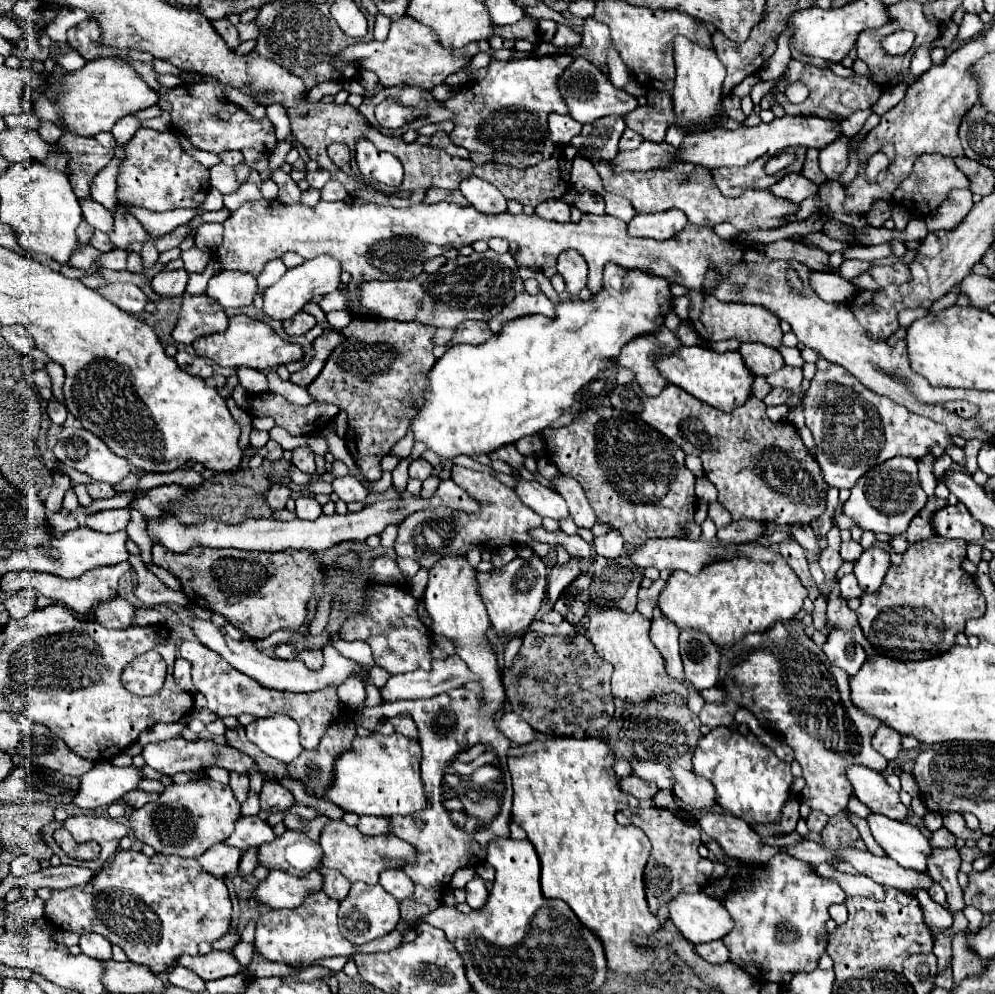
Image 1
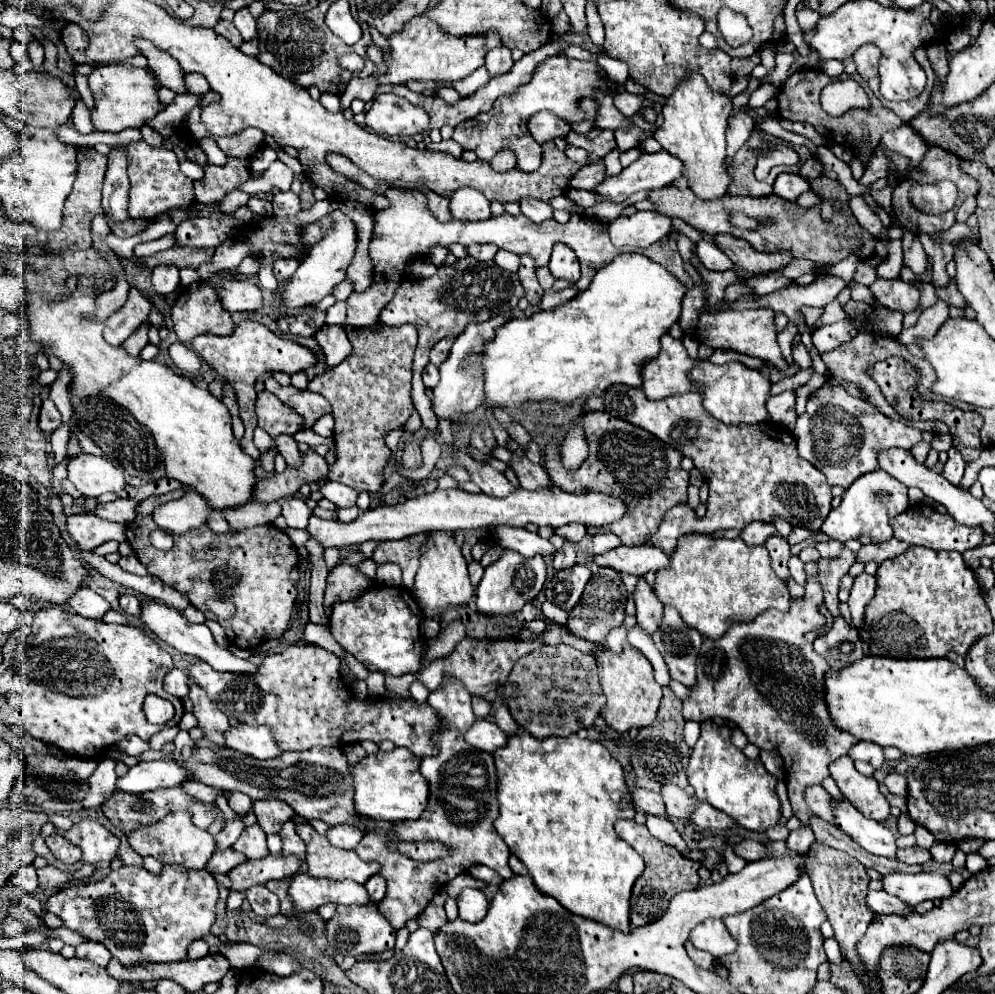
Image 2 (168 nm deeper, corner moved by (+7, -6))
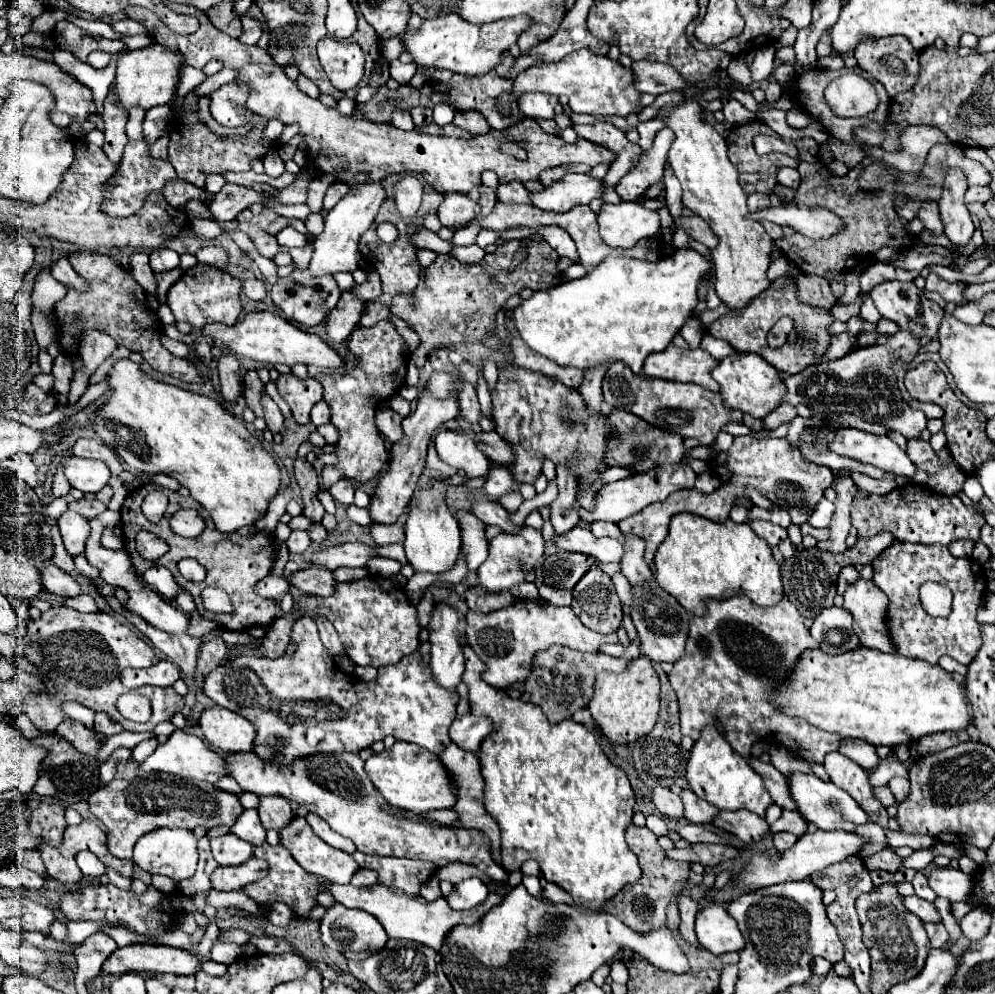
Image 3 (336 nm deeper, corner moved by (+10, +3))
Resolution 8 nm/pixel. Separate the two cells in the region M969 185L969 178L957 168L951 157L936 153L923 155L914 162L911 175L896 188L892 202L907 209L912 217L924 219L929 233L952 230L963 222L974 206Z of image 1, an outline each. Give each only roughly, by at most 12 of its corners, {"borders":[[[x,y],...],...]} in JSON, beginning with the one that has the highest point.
{"borders":[[[936,153],[914,162],[892,202],[924,219],[969,178]],[[969,187],[952,190],[925,217],[929,233],[952,230],[974,206]]]}

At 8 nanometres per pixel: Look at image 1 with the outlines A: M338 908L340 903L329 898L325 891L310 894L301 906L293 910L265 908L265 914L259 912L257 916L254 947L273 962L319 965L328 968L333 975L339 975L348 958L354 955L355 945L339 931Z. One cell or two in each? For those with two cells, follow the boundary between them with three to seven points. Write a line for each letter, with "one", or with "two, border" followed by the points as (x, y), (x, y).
A: two, border (348, 957), (322, 957), (316, 960), (314, 964)

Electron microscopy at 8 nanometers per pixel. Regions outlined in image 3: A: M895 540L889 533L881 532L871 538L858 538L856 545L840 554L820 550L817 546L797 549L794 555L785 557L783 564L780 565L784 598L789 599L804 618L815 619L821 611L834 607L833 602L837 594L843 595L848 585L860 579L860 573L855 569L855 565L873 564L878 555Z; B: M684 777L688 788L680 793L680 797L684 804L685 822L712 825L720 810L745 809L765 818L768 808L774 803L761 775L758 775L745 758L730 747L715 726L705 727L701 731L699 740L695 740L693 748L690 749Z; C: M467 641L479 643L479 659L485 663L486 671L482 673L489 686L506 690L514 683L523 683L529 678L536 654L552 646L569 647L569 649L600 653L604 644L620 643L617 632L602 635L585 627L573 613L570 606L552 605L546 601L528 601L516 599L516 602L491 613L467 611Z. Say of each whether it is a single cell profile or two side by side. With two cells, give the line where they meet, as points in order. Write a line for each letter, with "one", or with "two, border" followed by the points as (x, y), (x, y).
A: two, border (853, 566), (848, 564), (838, 573), (835, 585), (838, 593)
B: two, border (688, 788), (703, 798), (719, 810)
C: one

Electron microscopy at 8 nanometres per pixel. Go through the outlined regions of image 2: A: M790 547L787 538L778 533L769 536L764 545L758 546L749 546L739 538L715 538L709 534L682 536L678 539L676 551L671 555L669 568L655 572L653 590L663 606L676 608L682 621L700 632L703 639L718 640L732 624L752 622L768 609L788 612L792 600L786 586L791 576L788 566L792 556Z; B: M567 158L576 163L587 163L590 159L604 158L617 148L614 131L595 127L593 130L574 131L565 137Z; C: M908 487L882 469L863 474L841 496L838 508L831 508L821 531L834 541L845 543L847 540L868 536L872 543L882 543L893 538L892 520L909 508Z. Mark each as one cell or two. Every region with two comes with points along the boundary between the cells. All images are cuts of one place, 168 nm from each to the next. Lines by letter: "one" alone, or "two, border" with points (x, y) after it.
A: two, border (764, 545), (770, 558), (772, 570), (785, 583)
B: two, border (568, 145), (581, 147), (590, 158)
C: one

